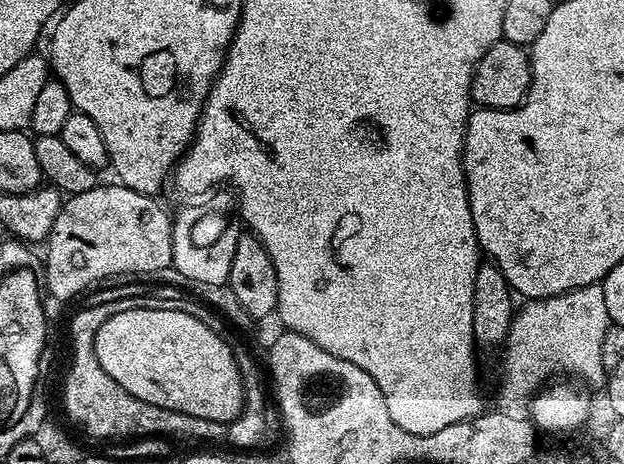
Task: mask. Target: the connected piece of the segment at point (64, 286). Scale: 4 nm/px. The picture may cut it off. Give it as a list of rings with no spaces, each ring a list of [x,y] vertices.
[[[101,182],[83,194],[68,197],[61,205],[59,218],[55,218],[55,226],[51,226],[51,234],[44,245],[45,256],[43,252],[43,284],[48,295],[50,292],[57,300],[69,300],[96,280],[105,280],[108,276],[125,276],[128,272],[160,274],[173,263],[174,221],[161,209],[160,199],[139,194],[126,184],[112,183]]]

